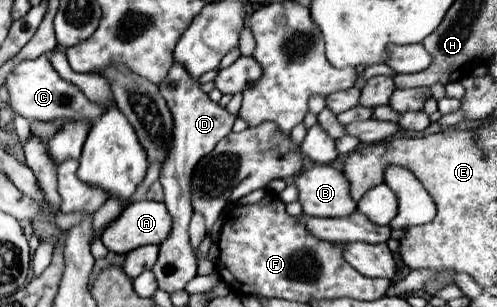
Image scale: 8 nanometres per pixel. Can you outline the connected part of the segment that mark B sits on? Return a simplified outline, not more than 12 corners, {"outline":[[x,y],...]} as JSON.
{"outline":[[313,166],[295,178],[303,214],[357,210],[345,174]]}

